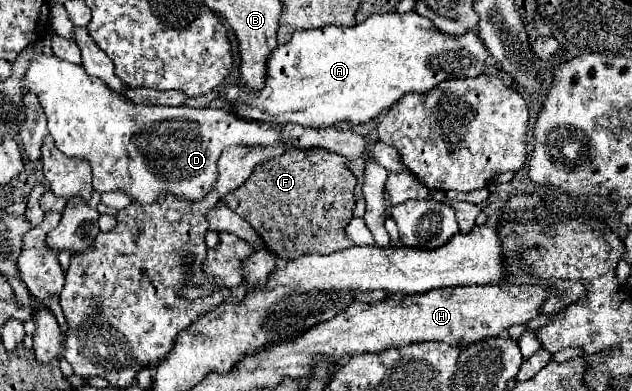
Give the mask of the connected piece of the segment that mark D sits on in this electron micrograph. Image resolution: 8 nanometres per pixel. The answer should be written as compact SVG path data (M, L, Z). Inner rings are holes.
M57 56L33 58L23 80L25 92L39 96L47 116L49 134L55 146L69 158L83 158L93 168L95 192L123 192L133 202L147 206L165 194L197 202L205 198L219 176L217 158L221 150L237 144L273 144L279 142L279 128L273 124L257 124L235 116L223 108L189 108L189 106L141 106L125 98L125 92L113 94L101 78L89 76L83 66L69 64Z

